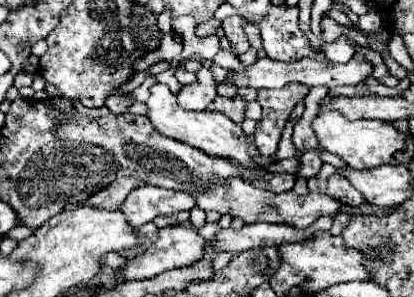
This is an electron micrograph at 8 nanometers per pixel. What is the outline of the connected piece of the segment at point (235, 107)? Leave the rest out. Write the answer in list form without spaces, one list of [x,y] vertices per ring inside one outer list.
[[[216,97],[208,107],[206,107],[206,111],[220,111],[220,113],[224,113],[226,117],[230,117],[236,125],[240,125],[244,119],[246,119],[246,115],[244,115],[244,107],[246,107],[246,101],[242,99],[242,97]]]

